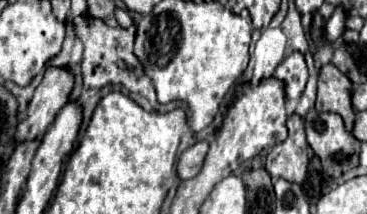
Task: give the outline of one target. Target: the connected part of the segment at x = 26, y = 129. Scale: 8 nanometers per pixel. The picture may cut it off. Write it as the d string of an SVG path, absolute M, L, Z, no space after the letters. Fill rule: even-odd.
M47 68L43 82L37 86L29 108L19 114L17 142L31 142L45 134L55 114L67 104L73 90L73 76L65 68Z

